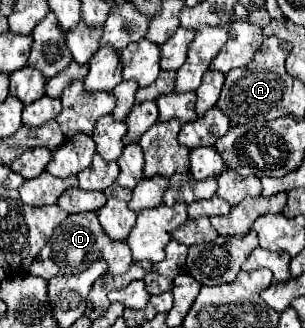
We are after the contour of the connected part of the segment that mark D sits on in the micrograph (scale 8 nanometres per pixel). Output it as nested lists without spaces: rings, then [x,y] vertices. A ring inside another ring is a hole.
[[[82,212],[82,214],[68,216],[60,226],[56,226],[52,238],[46,242],[46,246],[34,258],[34,262],[30,266],[30,274],[40,276],[44,280],[50,280],[58,274],[78,274],[82,270],[86,270],[86,264],[94,262],[96,258],[106,258],[110,274],[122,274],[132,264],[132,254],[130,254],[128,244],[124,240],[110,238],[102,230],[96,212]]]

